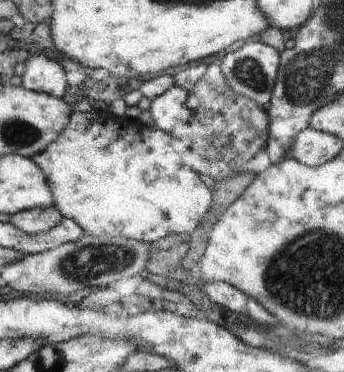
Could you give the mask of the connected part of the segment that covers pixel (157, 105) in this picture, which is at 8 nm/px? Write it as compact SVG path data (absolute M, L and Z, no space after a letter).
M171 86L163 94L151 101L150 113L157 126L166 133L171 133L175 124L179 123L189 92L184 88Z

